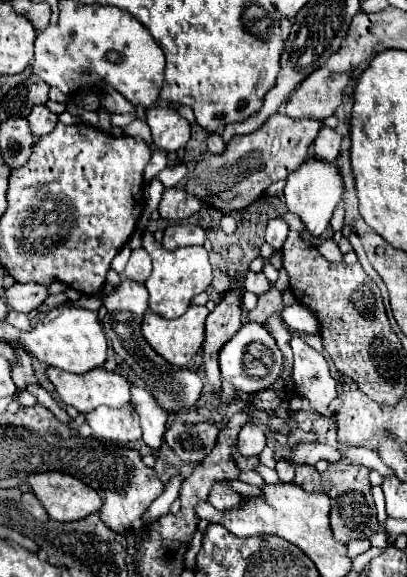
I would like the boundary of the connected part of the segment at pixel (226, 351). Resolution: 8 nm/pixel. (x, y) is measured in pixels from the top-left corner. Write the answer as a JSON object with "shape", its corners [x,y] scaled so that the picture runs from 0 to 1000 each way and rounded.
{"shape":[[[629,558],[600,562],[541,607],[541,648],[560,659],[585,679],[624,683],[624,676],[654,676],[668,669],[693,641],[693,614],[673,593],[673,586],[654,575],[649,565]]]}

